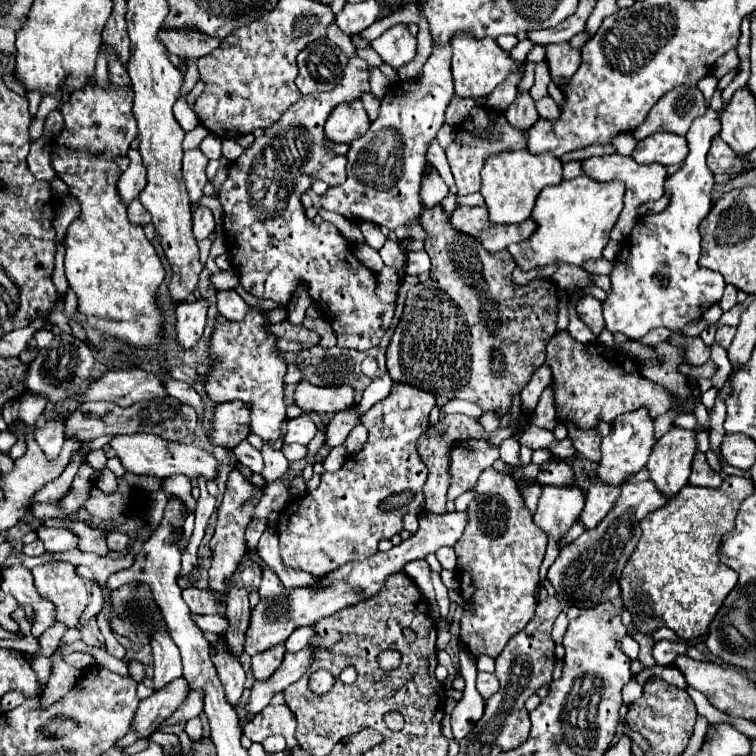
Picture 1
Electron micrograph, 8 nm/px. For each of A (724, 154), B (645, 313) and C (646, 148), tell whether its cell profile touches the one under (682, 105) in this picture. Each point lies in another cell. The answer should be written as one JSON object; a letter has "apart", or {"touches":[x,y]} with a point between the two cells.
{"A":"apart","B":{"touches":[694,119]},"C":{"touches":[662,131]}}

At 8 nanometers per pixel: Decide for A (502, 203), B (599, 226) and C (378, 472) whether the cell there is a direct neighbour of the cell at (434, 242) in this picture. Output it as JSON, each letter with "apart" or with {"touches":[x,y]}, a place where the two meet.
{"A":"apart","B":{"touches":[512,256]},"C":{"touches":[418,388]}}

